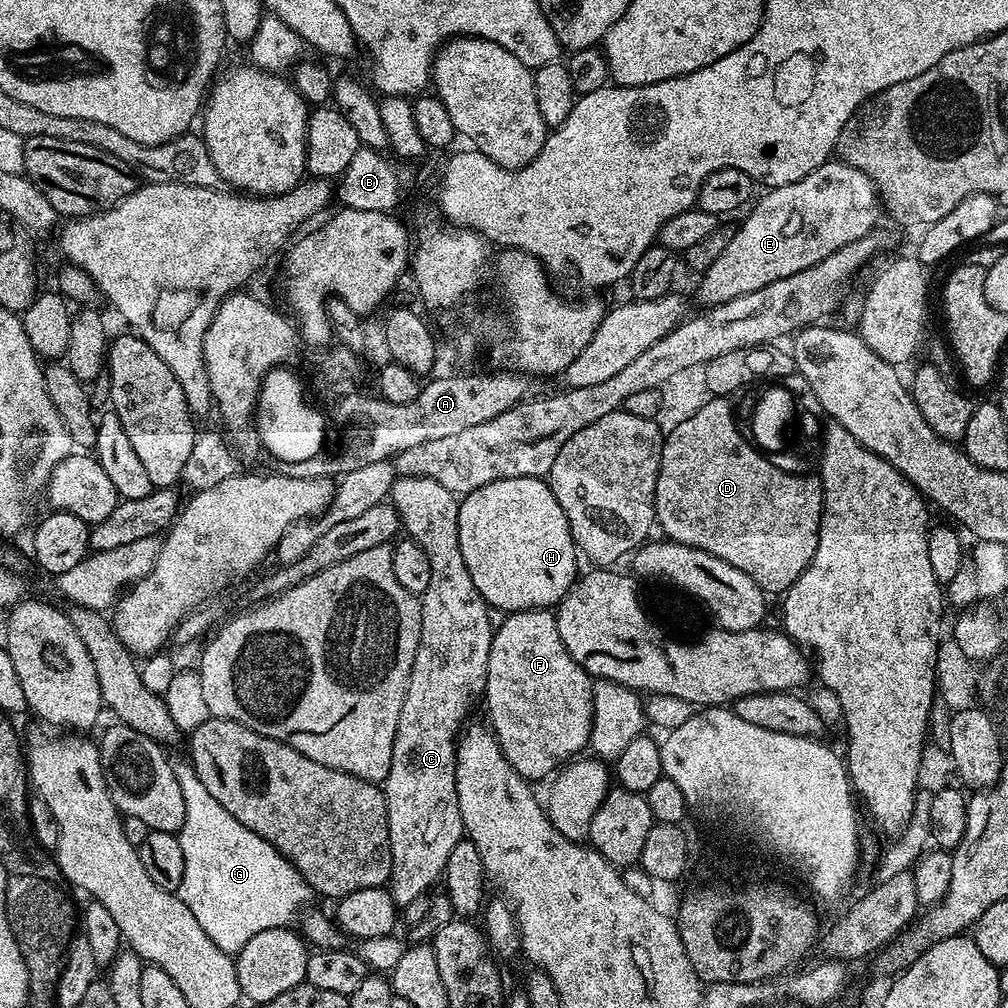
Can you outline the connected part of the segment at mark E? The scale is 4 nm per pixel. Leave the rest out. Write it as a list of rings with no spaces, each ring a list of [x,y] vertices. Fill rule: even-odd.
[[[839,158],[828,160],[810,174],[806,174],[806,178],[790,182],[790,186],[770,188],[763,194],[765,196],[760,201],[757,199],[747,209],[748,217],[741,222],[740,229],[729,235],[726,250],[722,250],[718,259],[699,277],[701,305],[725,304],[730,302],[730,298],[754,294],[754,290],[762,290],[762,286],[778,282],[778,278],[790,278],[790,274],[798,274],[802,270],[812,268],[830,258],[830,254],[842,250],[844,246],[850,246],[864,236],[873,235],[875,228],[872,227],[879,222],[880,216],[882,217],[880,197],[877,196],[876,187],[872,185],[870,178],[866,178],[862,170],[845,164]]]

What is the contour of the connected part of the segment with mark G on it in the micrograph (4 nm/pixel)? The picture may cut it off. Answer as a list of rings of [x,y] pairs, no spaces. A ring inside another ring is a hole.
[[[194,774],[178,775],[178,786],[182,790],[182,802],[186,802],[186,818],[182,822],[180,831],[180,845],[184,869],[179,895],[196,900],[220,900],[224,908],[216,908],[213,912],[203,913],[202,923],[206,934],[210,934],[210,942],[218,946],[223,952],[235,954],[254,938],[254,934],[262,934],[262,930],[283,928],[291,925],[296,915],[301,915],[300,907],[314,896],[313,890],[302,878],[302,874],[281,854],[270,842],[266,842],[254,830],[242,826],[206,786],[202,786],[202,778]]]

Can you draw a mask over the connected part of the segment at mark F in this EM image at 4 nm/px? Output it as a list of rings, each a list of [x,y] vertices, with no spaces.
[[[525,608],[505,615],[502,626],[493,631],[488,676],[484,679],[482,693],[483,699],[488,699],[487,723],[496,733],[502,754],[525,780],[537,782],[543,776],[551,777],[557,769],[583,753],[583,748],[589,747],[593,683],[593,677],[588,675],[585,668],[570,658],[558,634],[558,622],[551,611]]]

